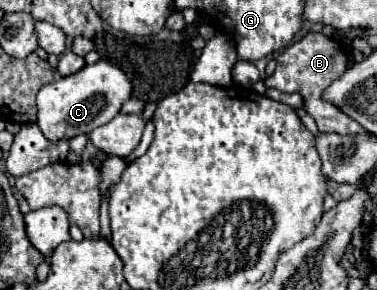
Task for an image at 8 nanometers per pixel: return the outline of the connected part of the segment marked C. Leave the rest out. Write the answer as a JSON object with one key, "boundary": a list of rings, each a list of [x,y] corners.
{"boundary":[[[99,60],[91,66],[83,66],[79,72],[59,78],[43,86],[37,94],[37,126],[47,140],[73,138],[77,134],[89,134],[93,128],[103,126],[115,114],[119,114],[123,102],[131,98],[131,80],[121,68],[107,60]]]}

